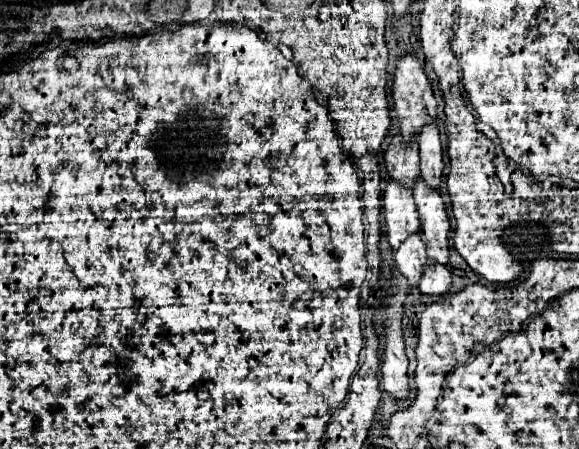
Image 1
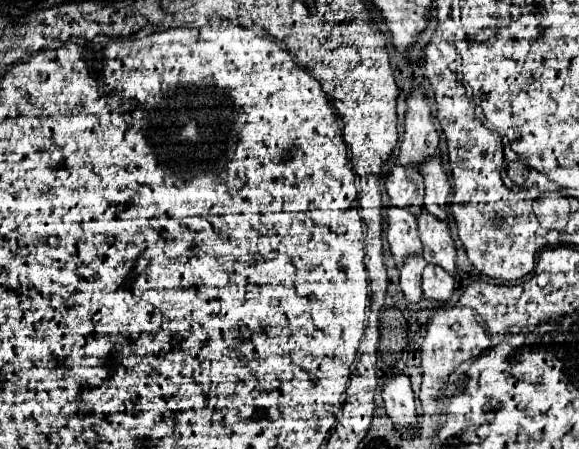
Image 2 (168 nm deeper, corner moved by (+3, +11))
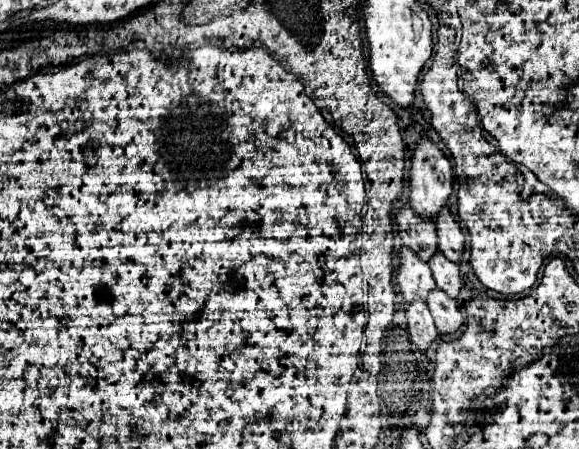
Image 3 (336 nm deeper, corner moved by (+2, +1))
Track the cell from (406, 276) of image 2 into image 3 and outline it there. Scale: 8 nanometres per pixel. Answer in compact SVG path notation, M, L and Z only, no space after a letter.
M421 301L407 305L407 325L409 325L409 329L407 329L409 337L417 345L419 351L427 351L439 335L427 305Z

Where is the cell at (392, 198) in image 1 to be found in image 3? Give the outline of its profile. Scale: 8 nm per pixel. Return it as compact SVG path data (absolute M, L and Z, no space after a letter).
M407 247L401 249L399 259L401 259L401 263L399 263L397 283L401 287L405 303L413 303L417 299L425 301L427 295L435 289L435 279L429 271L429 265L425 261L421 261Z

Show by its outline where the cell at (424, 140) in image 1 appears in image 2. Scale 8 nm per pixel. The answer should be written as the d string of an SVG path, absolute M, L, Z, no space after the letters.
M426 157L424 163L420 163L420 173L424 175L424 185L426 185L426 195L424 195L424 207L440 217L442 221L448 219L446 203L450 195L450 183L446 177L446 171L440 163L438 157Z

